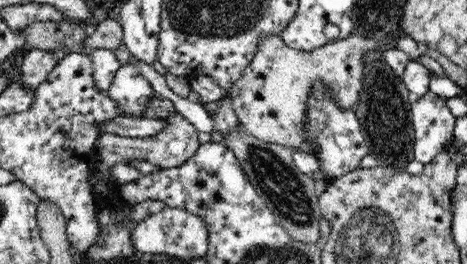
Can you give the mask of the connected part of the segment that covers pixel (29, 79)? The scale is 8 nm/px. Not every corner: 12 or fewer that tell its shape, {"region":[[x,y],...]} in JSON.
{"region":[[48,50],[27,51],[18,70],[23,91],[35,92],[58,60]]}

